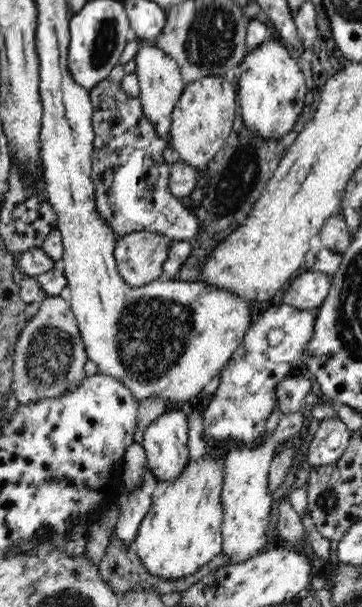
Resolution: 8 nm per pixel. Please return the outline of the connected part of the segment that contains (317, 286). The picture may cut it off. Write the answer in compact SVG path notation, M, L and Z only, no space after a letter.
M312 268L298 274L292 284L287 284L278 301L298 309L317 310L323 305L330 287L328 275Z

